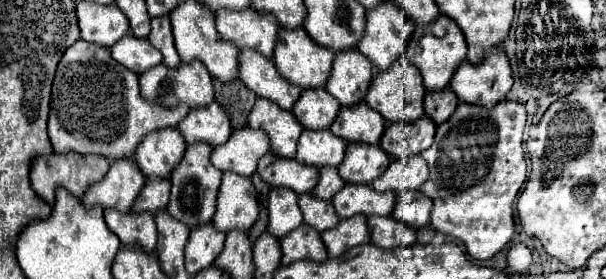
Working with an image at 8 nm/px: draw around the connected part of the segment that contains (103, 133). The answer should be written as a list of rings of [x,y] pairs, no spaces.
[[[78,40],[70,46],[60,64],[52,86],[52,104],[48,120],[48,136],[54,152],[80,152],[80,154],[102,154],[110,160],[132,156],[138,142],[152,130],[166,126],[178,126],[188,114],[186,104],[178,108],[166,108],[146,100],[140,92],[138,74],[114,62],[110,48]]]

